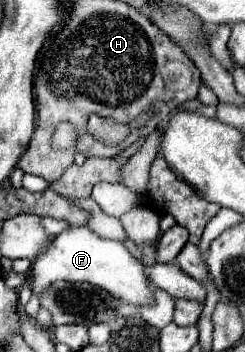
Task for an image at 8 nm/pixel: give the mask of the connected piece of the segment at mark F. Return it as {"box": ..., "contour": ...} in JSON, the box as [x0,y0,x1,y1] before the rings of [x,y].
{"box":[24,227,154,317],"contour":[[[70,227],[54,237],[54,243],[50,243],[48,251],[44,251],[32,265],[32,299],[28,305],[24,305],[24,311],[28,317],[36,317],[40,303],[38,293],[44,291],[52,281],[66,279],[66,281],[86,281],[90,285],[96,285],[116,299],[130,303],[134,307],[142,305],[154,305],[154,287],[148,281],[148,275],[144,271],[144,263],[138,261],[122,241],[114,239],[102,239],[96,233],[92,233],[88,227]]]}

